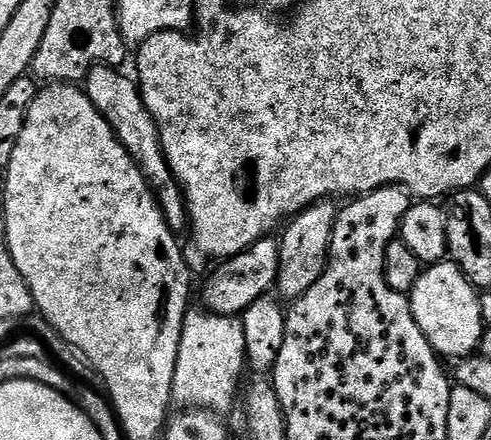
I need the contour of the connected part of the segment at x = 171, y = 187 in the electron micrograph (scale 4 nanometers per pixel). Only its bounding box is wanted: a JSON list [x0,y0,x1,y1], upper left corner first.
[85,65,188,233]

